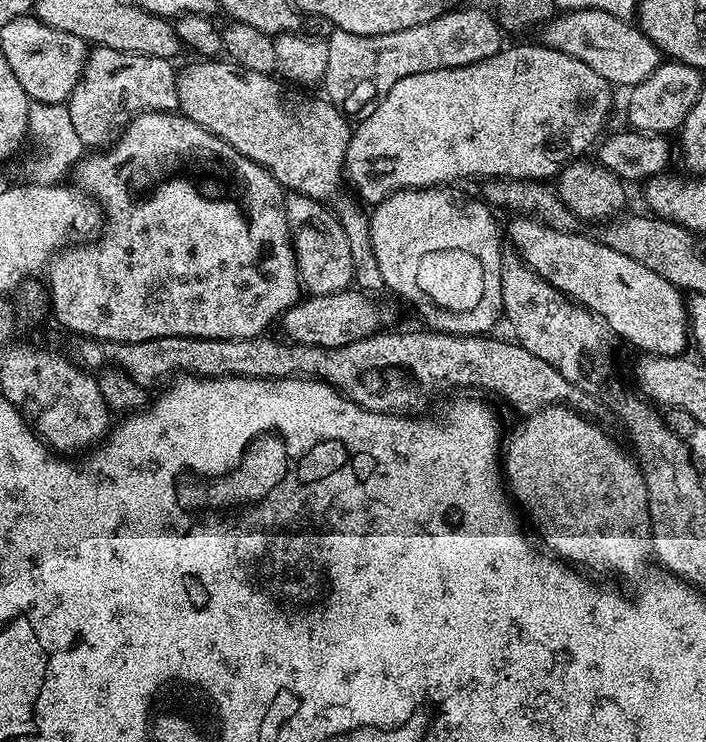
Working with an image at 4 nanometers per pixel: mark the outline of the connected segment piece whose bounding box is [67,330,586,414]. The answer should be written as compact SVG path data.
M381 330L372 336L350 342L346 346L310 346L289 342L287 339L271 340L271 335L255 336L254 338L198 338L197 336L167 336L154 338L146 342L133 344L114 344L107 340L93 340L91 336L79 334L71 337L67 351L71 359L82 368L99 370L105 366L121 368L134 382L145 386L153 386L159 380L167 381L177 374L193 376L246 376L253 382L261 380L287 380L289 378L311 378L322 380L371 412L391 412L393 414L408 414L420 404L420 392L424 396L440 396L451 388L481 388L500 400L505 400L512 408L517 408L520 414L531 414L538 408L547 408L549 404L567 402L572 406L580 406L586 400L585 393L575 384L571 384L550 362L542 362L538 354L530 354L521 344L508 340L495 340L495 335L481 334L478 336L456 336L453 332L388 332Z

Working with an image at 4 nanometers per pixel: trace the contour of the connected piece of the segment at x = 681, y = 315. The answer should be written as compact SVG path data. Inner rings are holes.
M520 216L506 228L506 236L512 239L511 247L550 286L589 308L611 326L613 333L629 340L646 354L678 356L690 344L690 325L686 296L662 274L610 250L599 239L583 236L580 230L563 232L541 220Z

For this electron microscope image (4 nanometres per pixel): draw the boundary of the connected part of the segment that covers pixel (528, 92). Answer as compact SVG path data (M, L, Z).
M542 42L536 44L516 44L513 48L501 47L498 54L486 58L482 62L474 62L470 66L457 68L443 68L442 70L426 70L418 74L410 74L394 86L390 86L383 93L384 96L376 104L376 109L361 122L353 127L352 137L349 139L348 153L345 156L347 179L352 179L356 192L365 200L368 206L381 204L387 196L394 192L402 192L405 188L434 188L451 185L451 180L459 176L484 176L483 178L503 178L506 180L538 180L547 181L559 176L562 165L569 159L580 158L585 155L588 147L595 145L601 139L600 131L608 120L608 111L612 108L613 85L602 78L586 62L574 58L570 54L562 54L553 48L547 48Z

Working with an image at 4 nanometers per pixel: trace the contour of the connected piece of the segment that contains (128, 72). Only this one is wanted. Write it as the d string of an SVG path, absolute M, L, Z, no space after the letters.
M93 47L85 55L82 74L66 101L70 122L78 138L82 138L85 149L104 150L115 144L124 127L141 112L176 112L178 72L172 67L174 64L170 60Z

